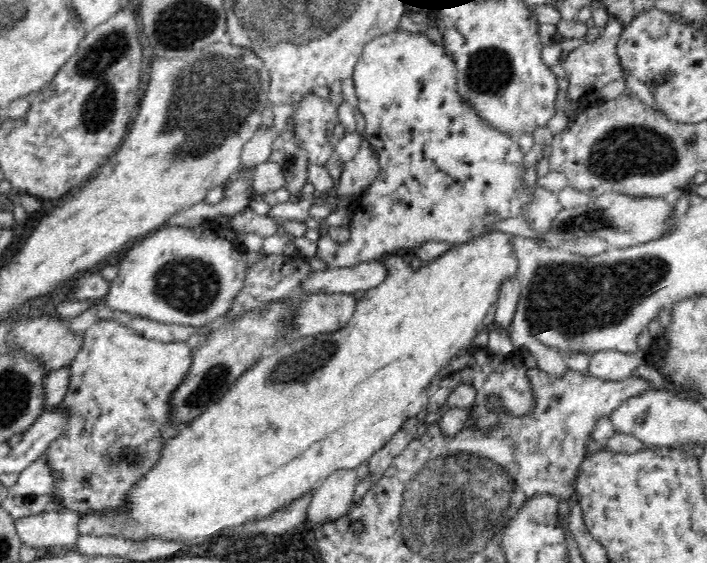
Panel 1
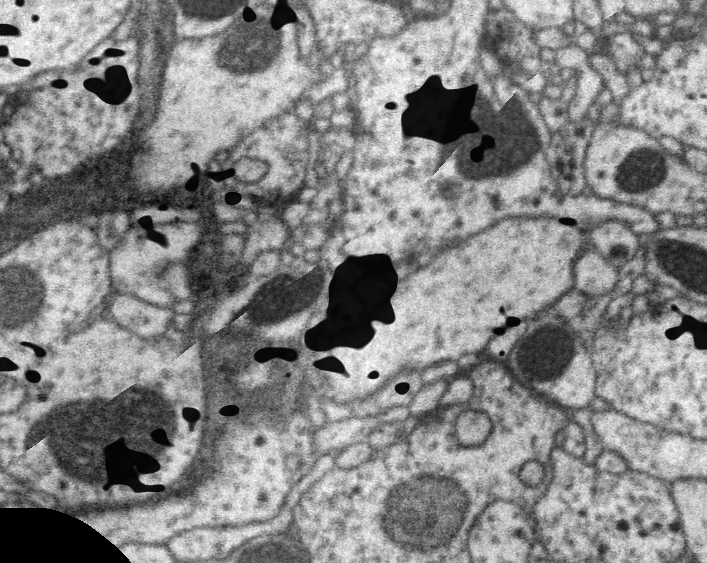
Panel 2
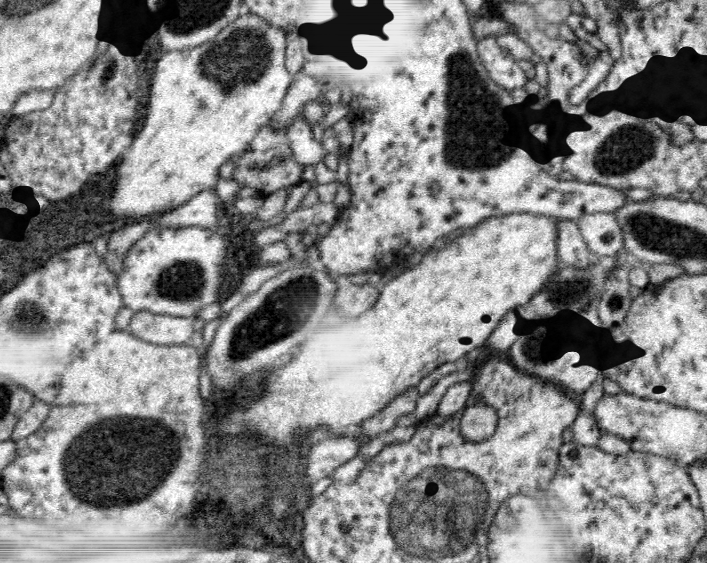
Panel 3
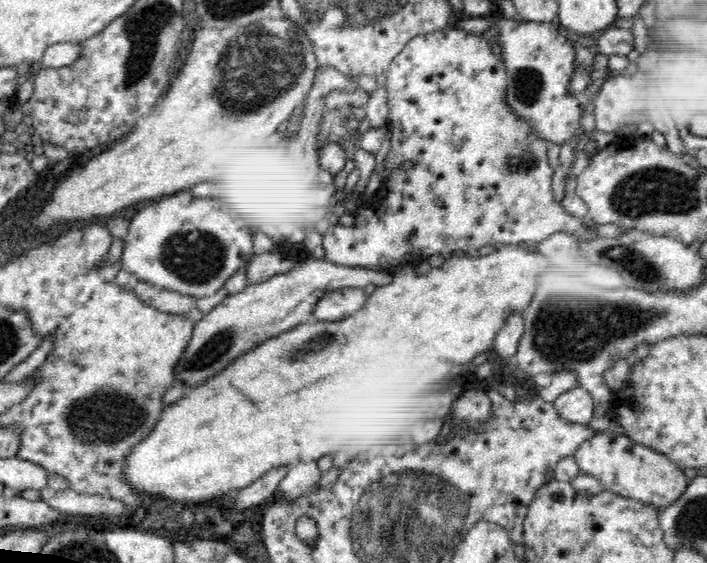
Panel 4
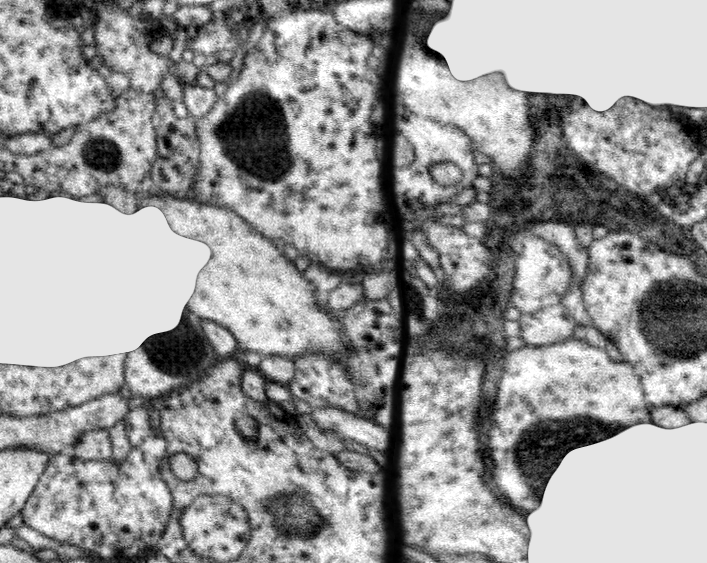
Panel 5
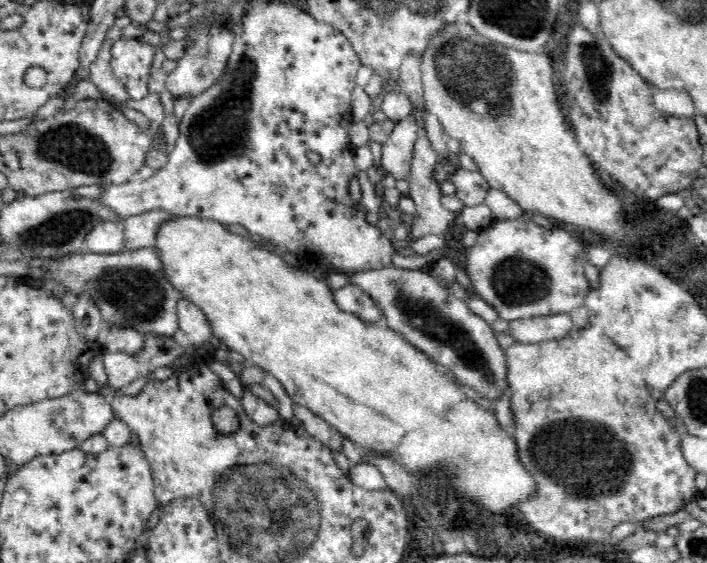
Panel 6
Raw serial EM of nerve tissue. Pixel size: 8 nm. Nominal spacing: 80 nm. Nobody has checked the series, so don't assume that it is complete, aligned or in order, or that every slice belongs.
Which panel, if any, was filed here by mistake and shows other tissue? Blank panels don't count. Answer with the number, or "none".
none

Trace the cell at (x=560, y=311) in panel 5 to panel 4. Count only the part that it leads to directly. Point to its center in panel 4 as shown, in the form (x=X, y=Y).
(x=164, y=300)

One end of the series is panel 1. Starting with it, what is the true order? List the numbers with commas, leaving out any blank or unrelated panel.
1, 4, 6, 3, 2, 5

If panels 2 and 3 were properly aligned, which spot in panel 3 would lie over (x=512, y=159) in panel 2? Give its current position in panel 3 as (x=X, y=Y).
(x=490, y=153)

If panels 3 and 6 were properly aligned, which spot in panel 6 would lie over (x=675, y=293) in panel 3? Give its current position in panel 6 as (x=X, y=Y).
(x=31, y=293)

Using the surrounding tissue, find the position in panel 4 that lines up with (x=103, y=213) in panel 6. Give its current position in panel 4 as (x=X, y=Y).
(x=611, y=252)

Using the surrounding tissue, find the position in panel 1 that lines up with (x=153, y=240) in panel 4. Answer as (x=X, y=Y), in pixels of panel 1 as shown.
(x=139, y=276)

